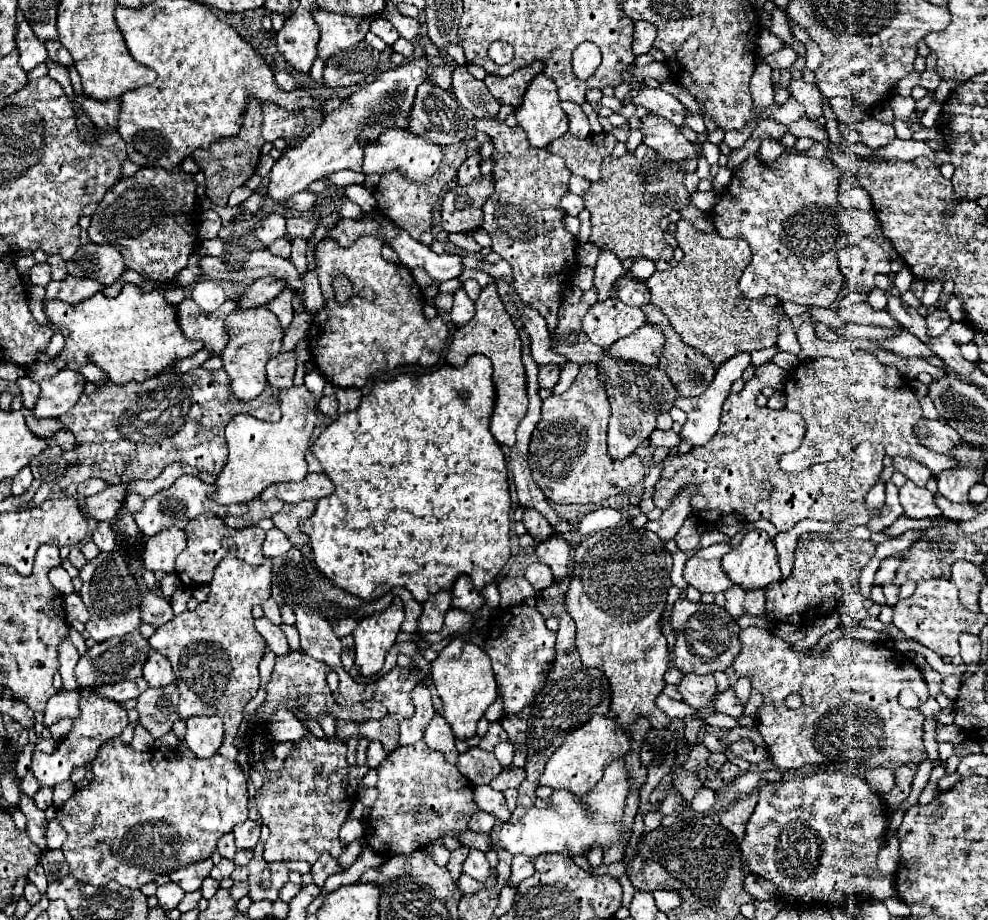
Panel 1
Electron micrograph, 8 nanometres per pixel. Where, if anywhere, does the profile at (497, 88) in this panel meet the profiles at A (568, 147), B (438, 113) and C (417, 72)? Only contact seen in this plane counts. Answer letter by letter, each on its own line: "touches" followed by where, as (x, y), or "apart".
A: apart
B: apart
C: apart

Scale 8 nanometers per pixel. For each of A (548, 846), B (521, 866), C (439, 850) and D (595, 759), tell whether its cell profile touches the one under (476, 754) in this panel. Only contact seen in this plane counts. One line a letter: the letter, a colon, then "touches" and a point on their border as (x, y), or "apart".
A: apart
B: apart
C: apart
D: apart

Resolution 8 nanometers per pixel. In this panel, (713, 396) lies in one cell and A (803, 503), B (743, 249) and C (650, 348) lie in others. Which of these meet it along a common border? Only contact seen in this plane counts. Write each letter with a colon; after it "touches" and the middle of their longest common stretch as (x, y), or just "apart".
A: touches (718, 425)
B: touches (732, 356)
C: apart

